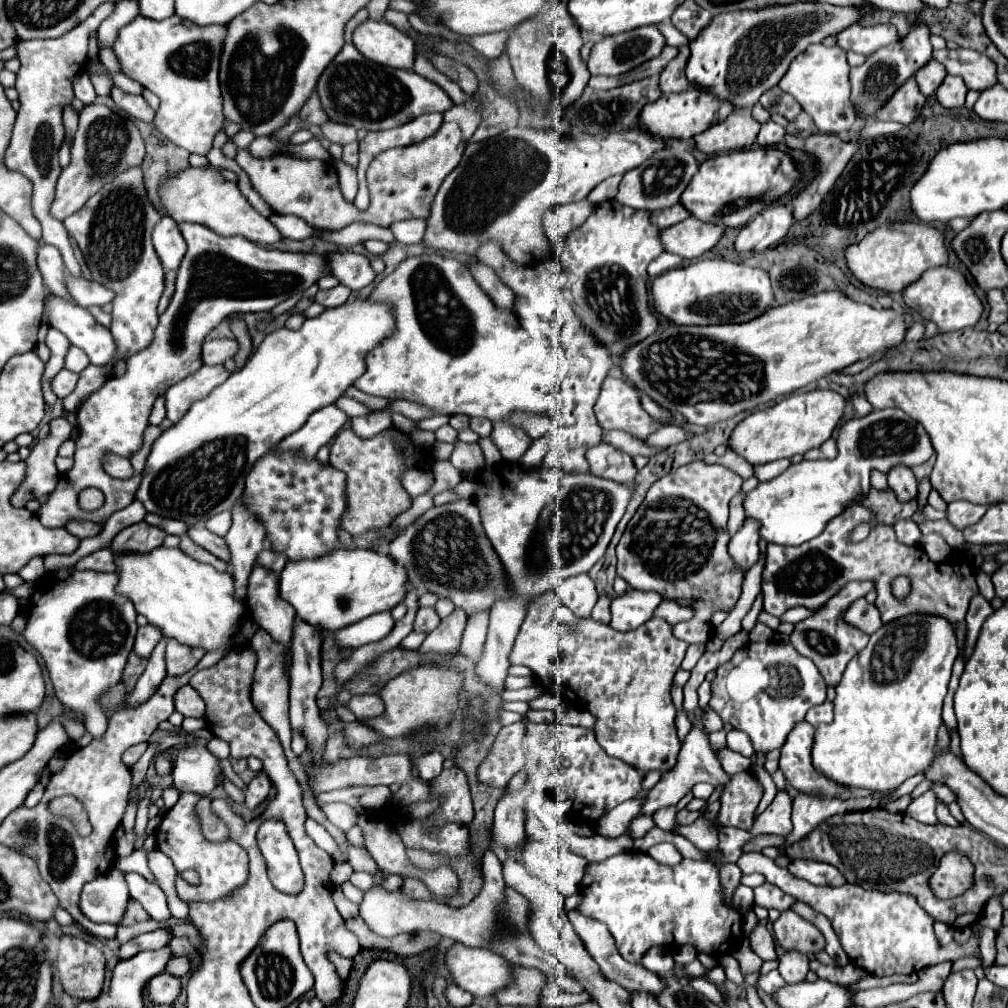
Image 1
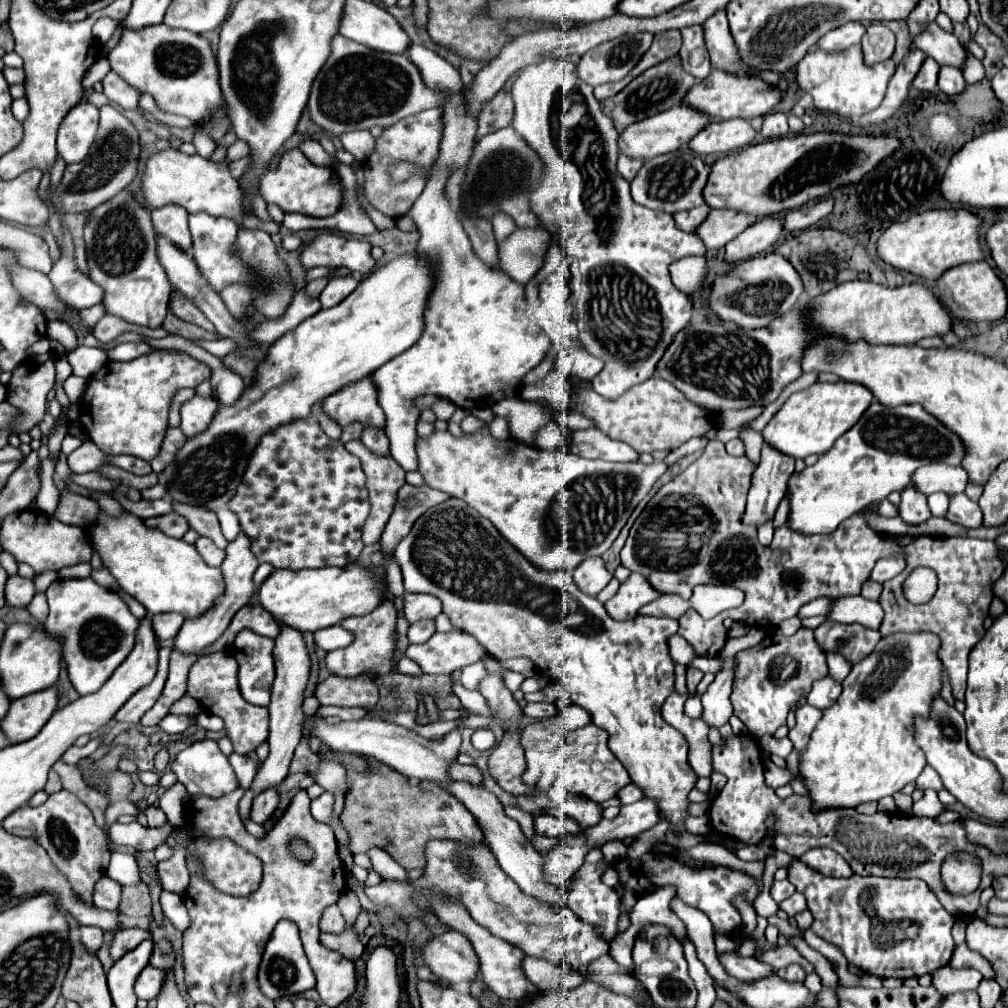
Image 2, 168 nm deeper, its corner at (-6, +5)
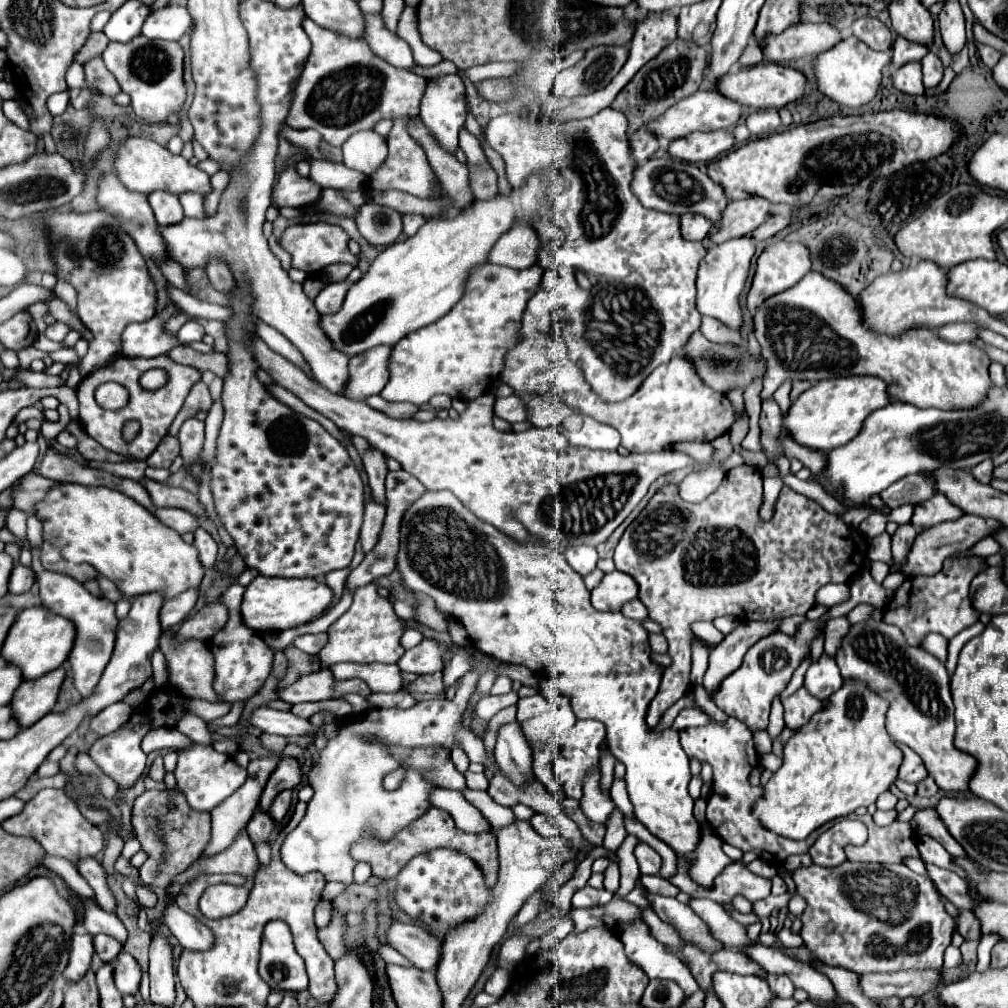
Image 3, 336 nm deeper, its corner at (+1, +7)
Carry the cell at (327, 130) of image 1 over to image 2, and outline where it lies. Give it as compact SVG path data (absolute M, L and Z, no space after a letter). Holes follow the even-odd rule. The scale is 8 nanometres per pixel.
M347 131L345 135L339 137L339 141L349 153L355 155L357 161L365 161L375 147L375 139L371 137L369 131Z

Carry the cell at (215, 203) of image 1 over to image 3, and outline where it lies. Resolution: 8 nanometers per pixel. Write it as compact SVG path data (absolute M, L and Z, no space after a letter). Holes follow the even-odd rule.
M144 137L124 139L114 153L114 167L116 167L118 179L128 189L138 191L138 193L148 195L156 189L162 189L174 195L180 195L184 191L198 191L204 195L210 191L210 177L206 173L202 173L198 167L192 167L181 155L172 155L166 147Z

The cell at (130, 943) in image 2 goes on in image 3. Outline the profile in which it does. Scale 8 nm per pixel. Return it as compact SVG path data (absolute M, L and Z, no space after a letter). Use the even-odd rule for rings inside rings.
M94 935L94 951L98 953L98 957L104 961L104 963L110 963L116 959L118 951L122 951L122 945L112 939L112 937L106 937L106 935Z

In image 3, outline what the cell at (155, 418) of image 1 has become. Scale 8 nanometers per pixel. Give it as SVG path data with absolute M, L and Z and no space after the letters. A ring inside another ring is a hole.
M198 381L192 389L190 389L190 393L188 393L188 397L186 397L186 401L184 401L184 405L182 405L182 409L180 409L180 413L176 415L176 419L174 419L174 423L170 425L170 431L168 431L168 435L178 435L178 431L180 431L180 425L186 421L186 419L190 419L190 417L194 417L198 411L210 411L210 405L212 405L212 399L210 399L210 391L208 391L208 387L206 387L206 383L202 383L202 381Z

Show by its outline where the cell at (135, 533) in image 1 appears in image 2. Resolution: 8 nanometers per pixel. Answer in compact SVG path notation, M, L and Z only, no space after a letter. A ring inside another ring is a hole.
M169 513L169 515L145 519L145 525L163 531L163 533L169 535L169 537L179 537L179 539L181 539L181 537L185 535L185 531L189 529L187 521L185 521L181 515L177 515L177 513Z

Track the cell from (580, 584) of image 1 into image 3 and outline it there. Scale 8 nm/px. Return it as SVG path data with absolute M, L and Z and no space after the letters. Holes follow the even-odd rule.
M574 545L570 549L566 549L566 561L570 563L570 567L574 571L578 571L580 575L588 575L598 561L598 553L594 547L590 545Z

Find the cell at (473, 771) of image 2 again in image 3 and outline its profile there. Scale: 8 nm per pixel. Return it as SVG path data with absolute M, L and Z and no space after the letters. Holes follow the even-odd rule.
M466 773L466 785L470 787L470 789L482 789L482 791L486 791L488 789L488 779L486 779L486 775L484 773Z

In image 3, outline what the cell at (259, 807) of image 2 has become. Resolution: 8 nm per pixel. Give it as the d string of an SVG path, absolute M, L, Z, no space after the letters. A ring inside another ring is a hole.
M256 811L254 817L250 819L248 827L246 827L248 837L250 837L250 841L252 841L254 845L268 841L272 829L274 829L274 821L270 819L268 813L262 813L262 811Z

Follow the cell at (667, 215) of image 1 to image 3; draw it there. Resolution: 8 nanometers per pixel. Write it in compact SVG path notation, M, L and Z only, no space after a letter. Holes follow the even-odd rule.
M682 215L680 229L682 229L682 237L684 239L702 241L710 233L712 223L706 217L702 217L702 215L700 217L698 215Z

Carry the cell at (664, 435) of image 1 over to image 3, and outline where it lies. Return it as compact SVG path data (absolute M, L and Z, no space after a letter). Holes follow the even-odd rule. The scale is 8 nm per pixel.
M818 271L806 273L798 285L784 293L768 297L754 315L754 335L762 347L762 357L766 361L764 371L764 391L762 399L772 397L774 391L786 381L808 379L822 381L830 377L850 377L850 375L874 375L888 383L888 391L896 401L906 401L916 407L936 407L936 409L970 409L984 401L986 391L992 387L988 377L988 357L974 343L948 343L940 339L938 331L928 327L912 327L904 335L890 337L884 333L870 331L862 321L862 305L854 295L846 293L842 285L822 277Z

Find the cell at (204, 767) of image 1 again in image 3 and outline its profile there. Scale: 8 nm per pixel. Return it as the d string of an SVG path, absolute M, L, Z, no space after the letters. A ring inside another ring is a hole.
M198 743L178 753L178 767L174 773L176 773L178 789L186 795L188 805L196 811L212 811L246 781L246 769L240 767L230 755L222 755L214 751L214 747L198 745Z

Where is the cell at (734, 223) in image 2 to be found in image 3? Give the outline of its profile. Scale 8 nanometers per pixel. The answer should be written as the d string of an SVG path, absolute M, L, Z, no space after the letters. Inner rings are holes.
M748 197L742 201L732 201L724 211L722 225L712 235L712 241L724 243L748 235L756 227L760 227L770 217L772 211L774 205L770 201L764 201L764 197Z

